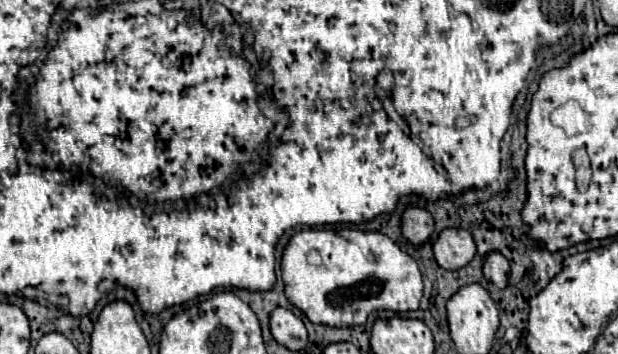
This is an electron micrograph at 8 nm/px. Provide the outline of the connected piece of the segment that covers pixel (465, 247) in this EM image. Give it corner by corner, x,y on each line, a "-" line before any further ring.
445,228
433,244
435,260
445,270
459,270
475,256
475,242
467,230

